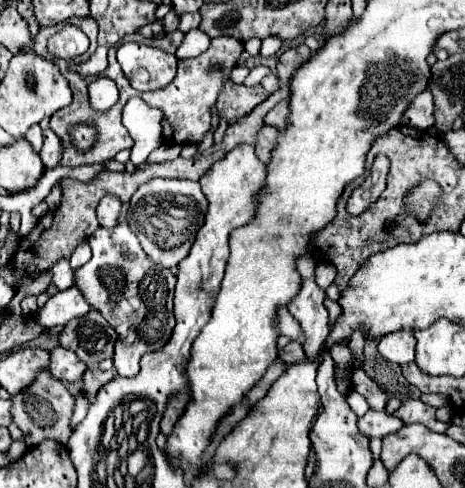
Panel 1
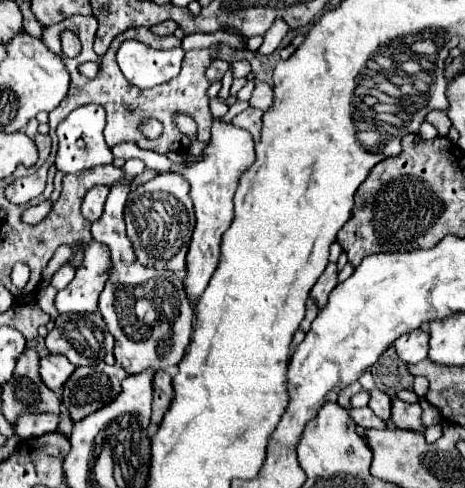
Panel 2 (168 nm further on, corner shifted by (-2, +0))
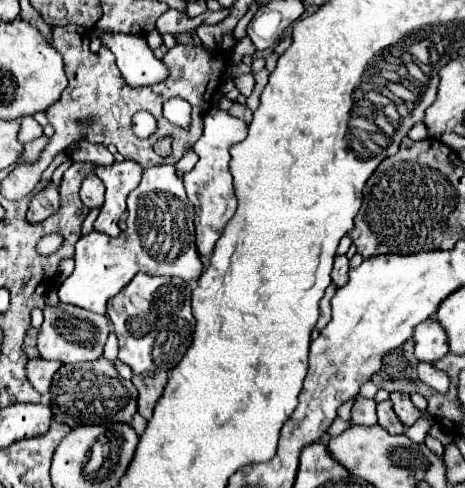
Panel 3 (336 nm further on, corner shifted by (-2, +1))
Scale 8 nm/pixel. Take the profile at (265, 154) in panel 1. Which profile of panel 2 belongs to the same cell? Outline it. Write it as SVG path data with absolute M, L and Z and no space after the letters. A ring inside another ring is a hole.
M246 108L244 112L240 112L232 124L238 126L238 128L246 128L252 136L254 136L254 142L260 142L260 130L262 130L262 110L258 108Z

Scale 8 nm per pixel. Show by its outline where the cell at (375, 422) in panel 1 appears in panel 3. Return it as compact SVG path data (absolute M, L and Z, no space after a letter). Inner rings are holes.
M358 395L352 407L352 423L356 425L374 425L376 423L376 401L364 399Z

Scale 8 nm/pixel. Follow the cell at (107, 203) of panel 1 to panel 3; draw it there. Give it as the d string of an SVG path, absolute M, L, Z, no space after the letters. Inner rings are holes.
M88 175L80 187L80 199L86 207L94 209L104 203L104 185L96 175Z

